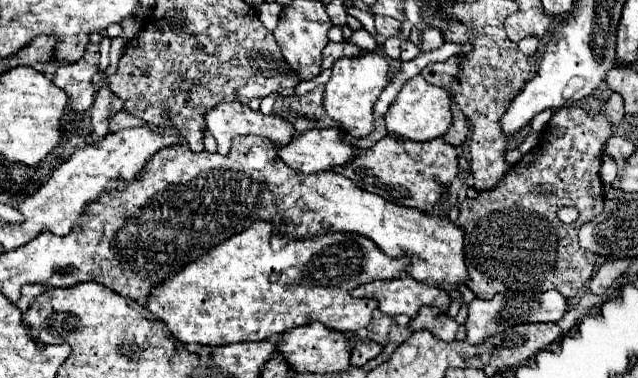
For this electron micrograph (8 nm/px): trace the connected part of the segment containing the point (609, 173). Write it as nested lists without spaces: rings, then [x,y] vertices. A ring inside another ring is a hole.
[[[603,161],[599,175],[601,175],[603,183],[613,183],[615,177],[617,177],[617,165],[615,165],[615,161]]]

